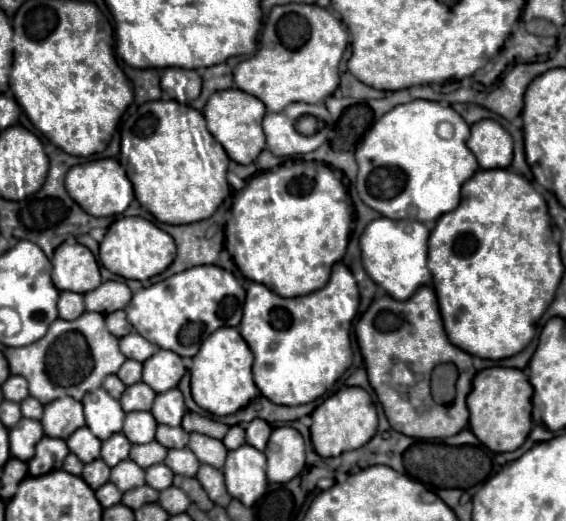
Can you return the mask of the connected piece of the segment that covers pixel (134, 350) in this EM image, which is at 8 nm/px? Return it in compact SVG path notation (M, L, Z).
M130 332L124 338L120 338L120 350L126 358L144 362L156 352L156 346L152 342L148 342L146 338L142 338L138 332Z

